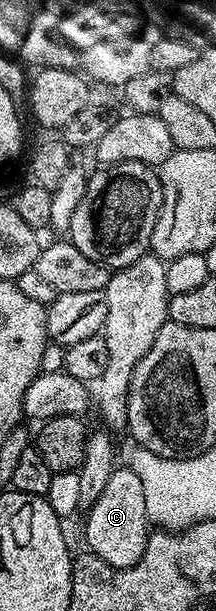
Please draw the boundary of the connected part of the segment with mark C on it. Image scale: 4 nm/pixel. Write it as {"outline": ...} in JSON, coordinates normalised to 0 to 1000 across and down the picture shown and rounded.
{"outline":[[[551,763],[523,776],[505,776],[505,791],[468,815],[431,822],[398,845],[384,871],[421,895],[407,897],[417,908],[468,913],[528,930],[611,930],[644,918],[681,892],[690,853],[671,835],[671,807],[653,804],[653,782],[616,776],[606,764]]]}

